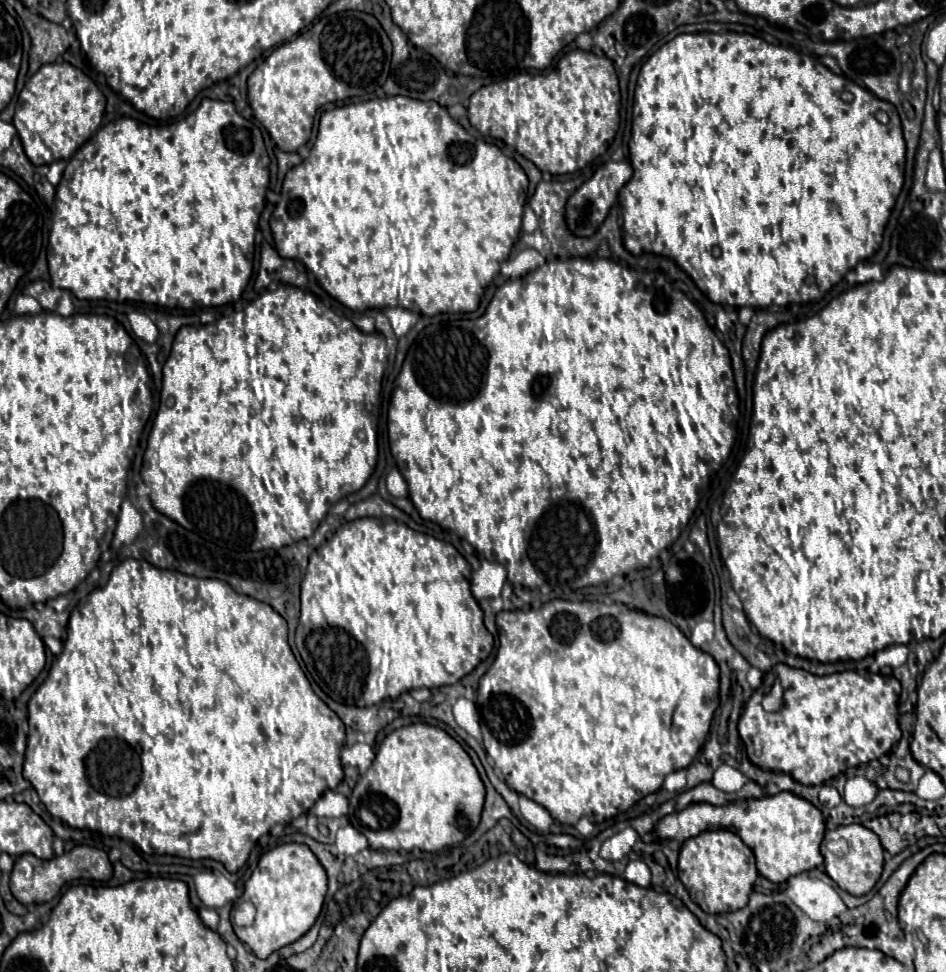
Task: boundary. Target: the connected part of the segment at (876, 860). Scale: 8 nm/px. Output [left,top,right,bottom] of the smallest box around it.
[822,825,884,895]

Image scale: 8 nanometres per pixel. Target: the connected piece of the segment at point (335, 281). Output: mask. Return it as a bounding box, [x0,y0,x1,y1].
[270,95,528,317]

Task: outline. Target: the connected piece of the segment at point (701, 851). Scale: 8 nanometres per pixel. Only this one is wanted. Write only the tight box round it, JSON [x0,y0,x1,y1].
[678,831,758,915]

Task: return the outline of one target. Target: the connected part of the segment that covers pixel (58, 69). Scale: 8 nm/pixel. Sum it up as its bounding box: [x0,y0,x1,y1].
[14,63,106,165]

